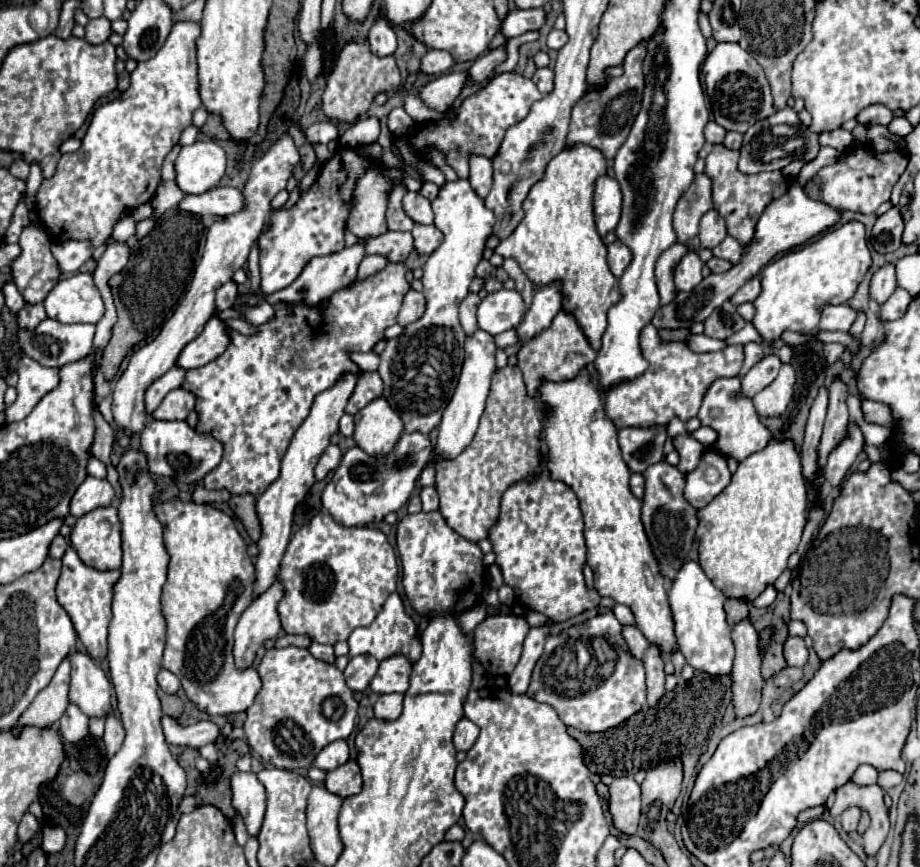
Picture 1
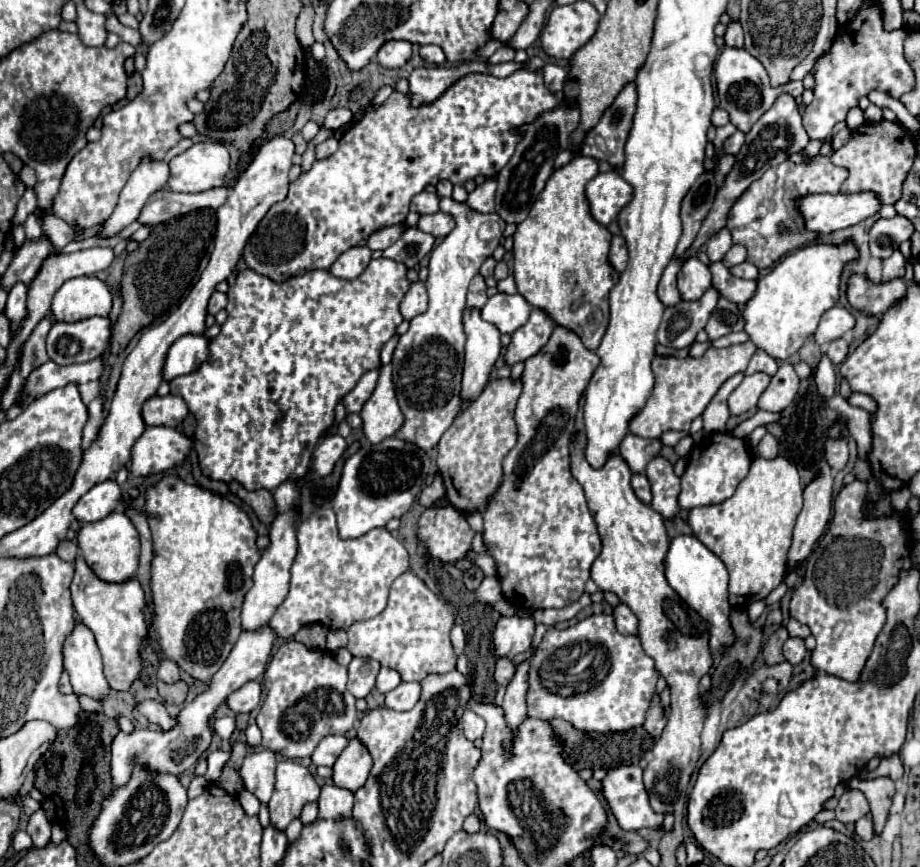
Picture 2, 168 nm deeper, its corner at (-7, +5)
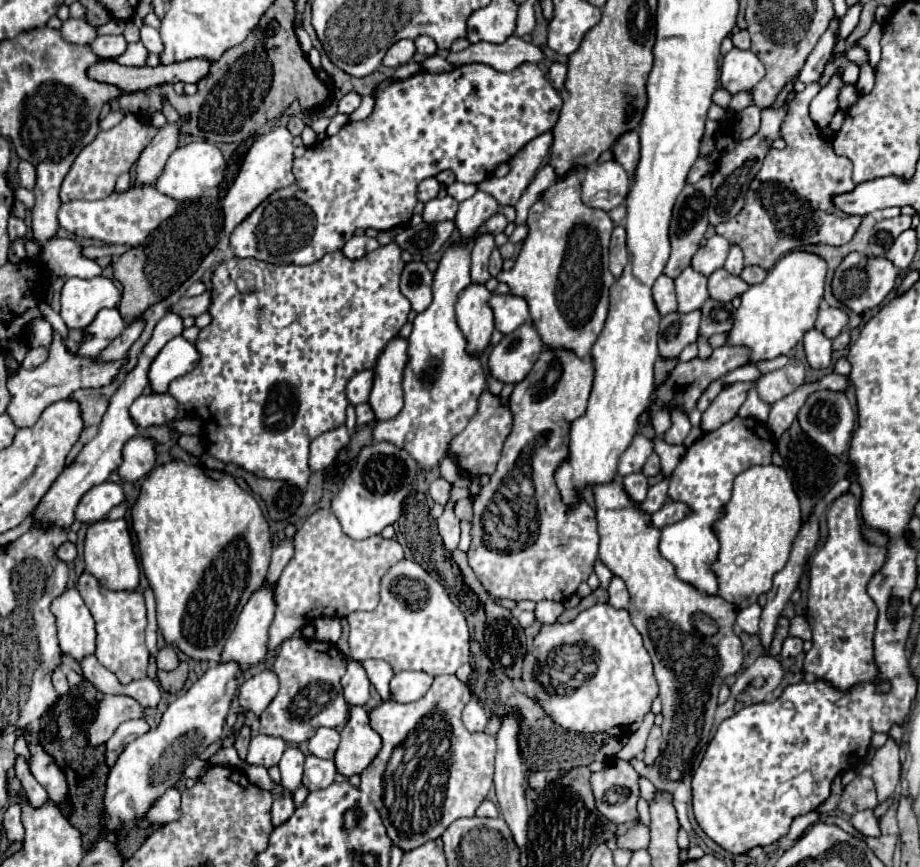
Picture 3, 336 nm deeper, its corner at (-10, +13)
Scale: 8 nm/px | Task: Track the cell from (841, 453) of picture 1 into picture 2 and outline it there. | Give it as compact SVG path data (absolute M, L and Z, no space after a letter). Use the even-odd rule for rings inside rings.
M840 439L840 441L826 441L826 457L828 457L828 463L834 471L842 471L850 459L850 453L848 453L848 443L846 439Z

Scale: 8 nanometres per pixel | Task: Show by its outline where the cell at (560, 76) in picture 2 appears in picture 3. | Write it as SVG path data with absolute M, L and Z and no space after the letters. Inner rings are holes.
M553 63L553 65L551 65L547 79L549 79L549 83L553 85L555 91L559 91L559 89L563 87L563 83L565 83L565 75L567 75L567 67L565 67L563 63Z

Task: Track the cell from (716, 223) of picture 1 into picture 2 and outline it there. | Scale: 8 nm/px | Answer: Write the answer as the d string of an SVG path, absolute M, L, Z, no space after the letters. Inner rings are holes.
M722 227L718 233L714 233L708 243L706 243L706 253L710 257L710 261L720 261L726 251L732 247L732 237L730 237L730 231L726 227Z

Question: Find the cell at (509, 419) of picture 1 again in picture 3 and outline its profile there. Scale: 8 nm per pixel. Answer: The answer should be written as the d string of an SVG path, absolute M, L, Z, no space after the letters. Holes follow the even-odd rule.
M485 391L481 395L477 413L471 417L469 425L457 437L453 437L451 447L449 447L449 453L457 457L457 463L459 463L463 475L467 475L467 477L477 475L477 473L491 475L495 471L497 461L501 457L503 443L511 431L511 423L513 423L513 419L511 419L509 405L501 405L499 397L493 397L489 391Z

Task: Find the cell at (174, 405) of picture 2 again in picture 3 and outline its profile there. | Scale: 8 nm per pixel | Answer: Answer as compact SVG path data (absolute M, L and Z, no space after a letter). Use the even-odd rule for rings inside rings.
M151 393L137 397L129 407L129 413L139 429L147 429L151 425L165 425L175 419L175 415L179 413L179 405L167 393Z

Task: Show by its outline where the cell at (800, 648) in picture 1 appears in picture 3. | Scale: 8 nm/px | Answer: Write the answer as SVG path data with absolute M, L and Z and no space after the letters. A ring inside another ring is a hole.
M787 637L781 649L781 657L795 657L803 651L803 641L797 637Z

